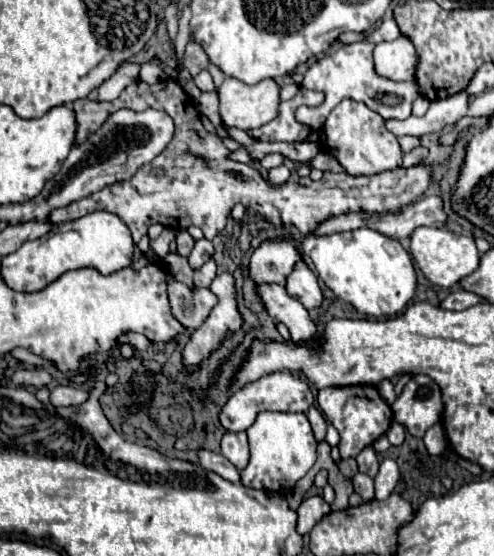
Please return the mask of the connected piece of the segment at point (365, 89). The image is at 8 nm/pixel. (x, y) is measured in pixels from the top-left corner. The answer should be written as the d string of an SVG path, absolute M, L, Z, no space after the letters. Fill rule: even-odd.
M355 42L349 46L341 46L333 54L327 54L319 58L315 64L309 66L309 70L303 76L301 86L309 90L321 90L325 92L325 102L319 104L317 108L299 108L295 112L295 118L311 128L319 128L319 124L325 124L325 118L329 112L345 98L351 100L363 100L371 110L379 112L383 118L407 118L411 116L411 104L419 96L419 86L415 80L409 82L393 82L393 80L383 80L381 76L375 76L373 64L371 64L371 50L375 46L371 42Z

